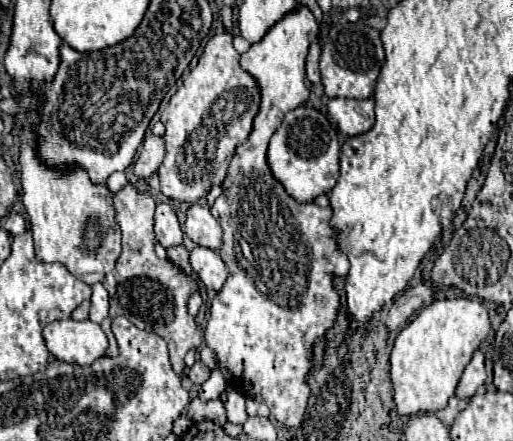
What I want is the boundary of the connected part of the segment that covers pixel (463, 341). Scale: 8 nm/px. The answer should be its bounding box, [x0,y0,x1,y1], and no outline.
[390,297,490,415]

